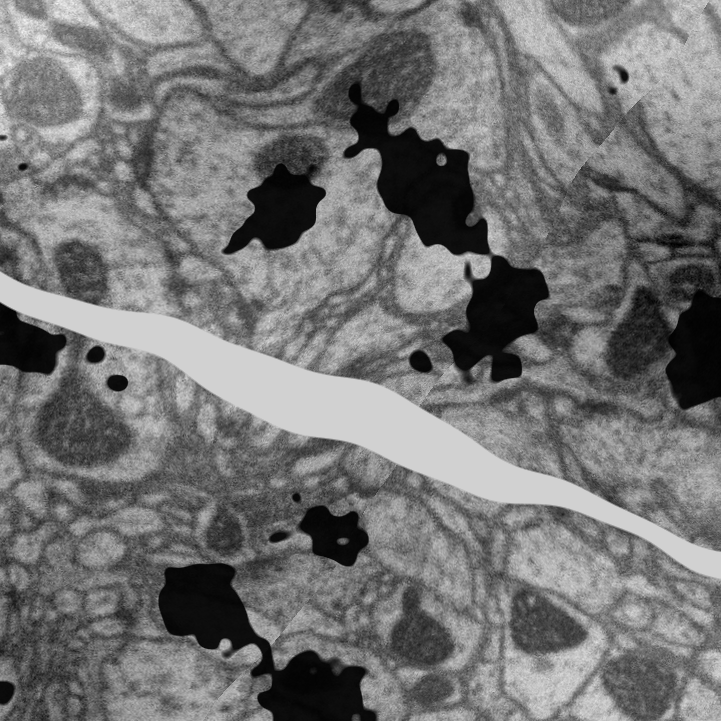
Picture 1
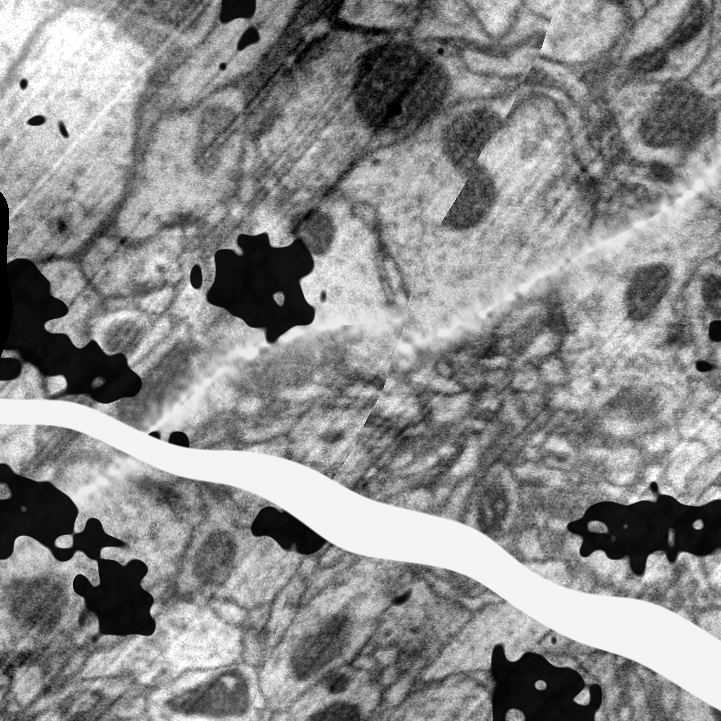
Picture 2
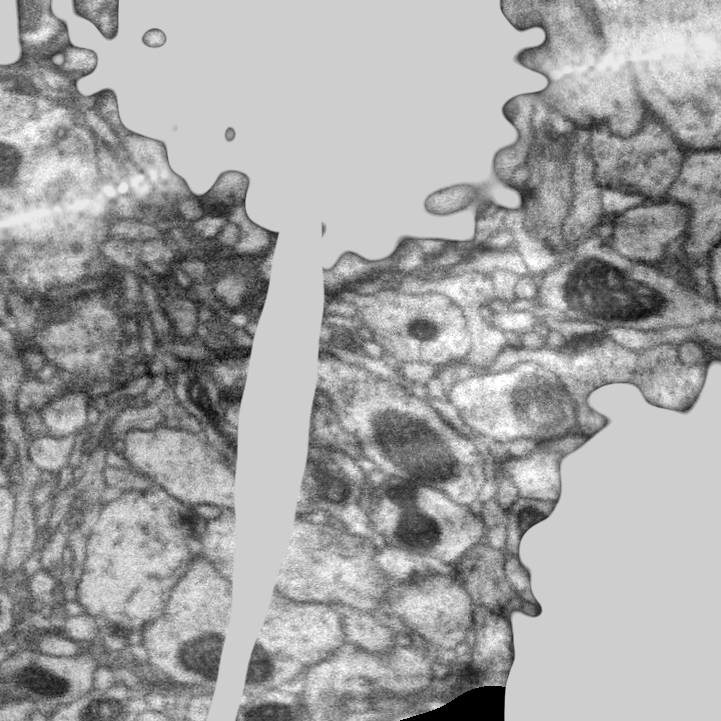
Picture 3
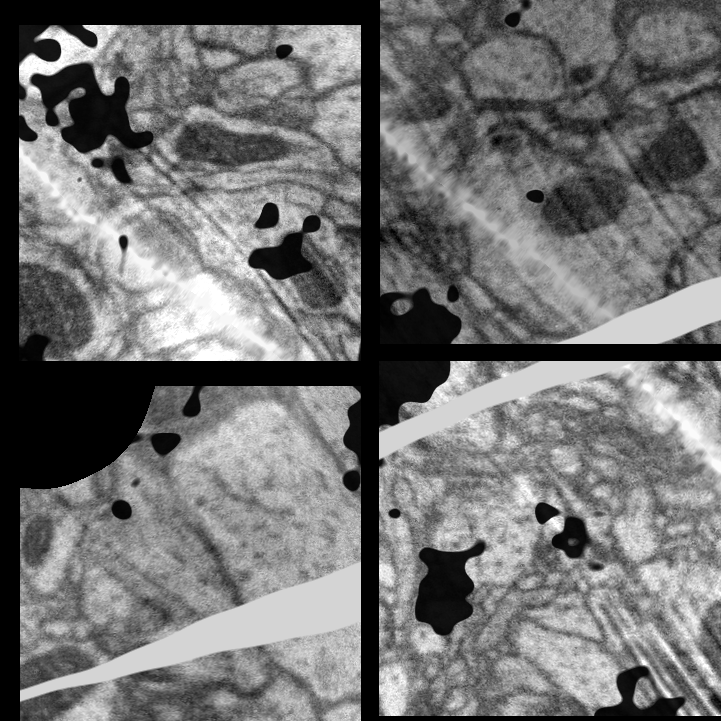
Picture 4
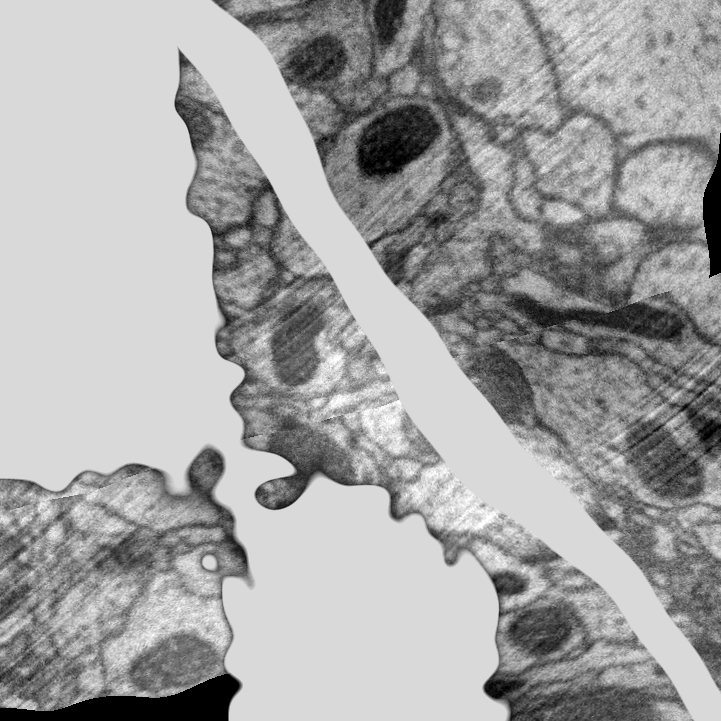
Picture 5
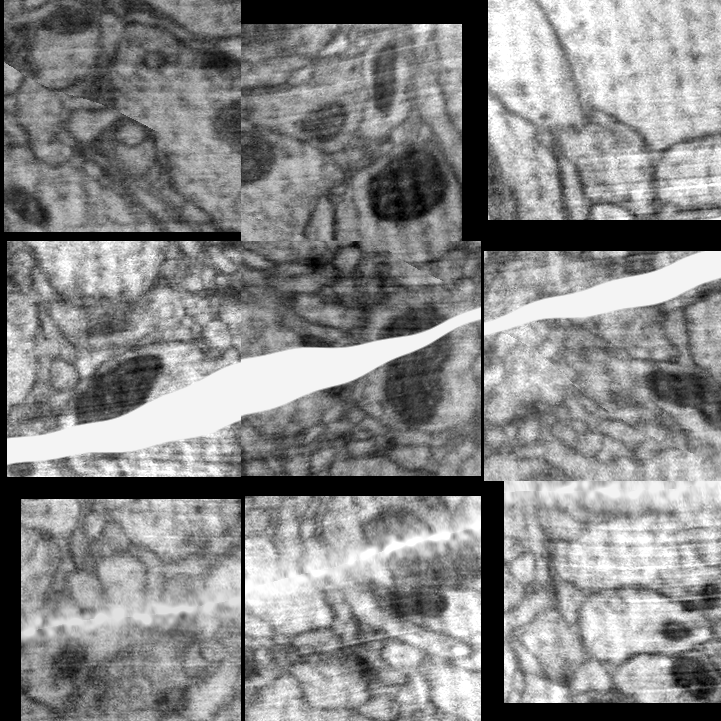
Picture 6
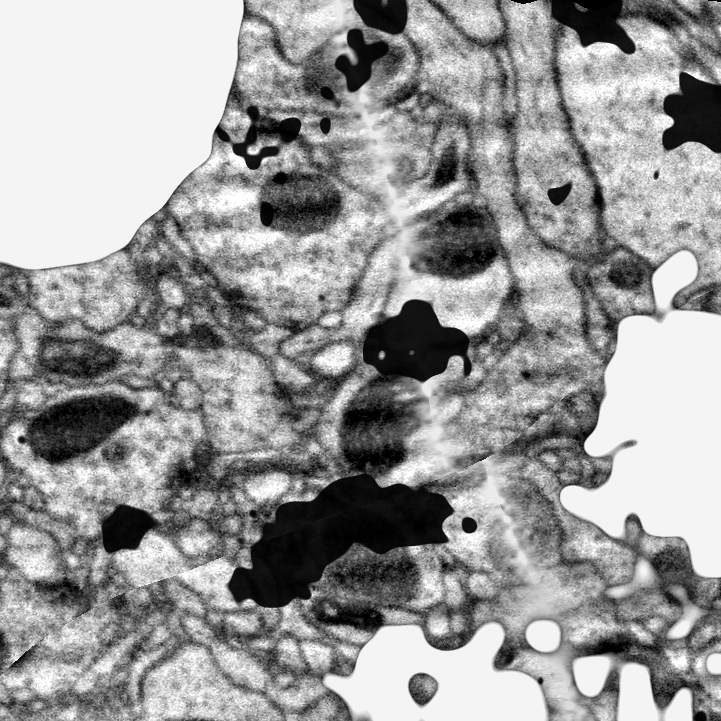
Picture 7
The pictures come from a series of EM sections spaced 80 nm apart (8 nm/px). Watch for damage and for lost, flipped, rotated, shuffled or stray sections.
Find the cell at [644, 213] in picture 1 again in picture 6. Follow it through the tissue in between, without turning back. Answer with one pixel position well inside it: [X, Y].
[615, 164]

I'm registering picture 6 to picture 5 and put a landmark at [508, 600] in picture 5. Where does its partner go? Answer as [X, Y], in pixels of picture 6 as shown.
[669, 644]

